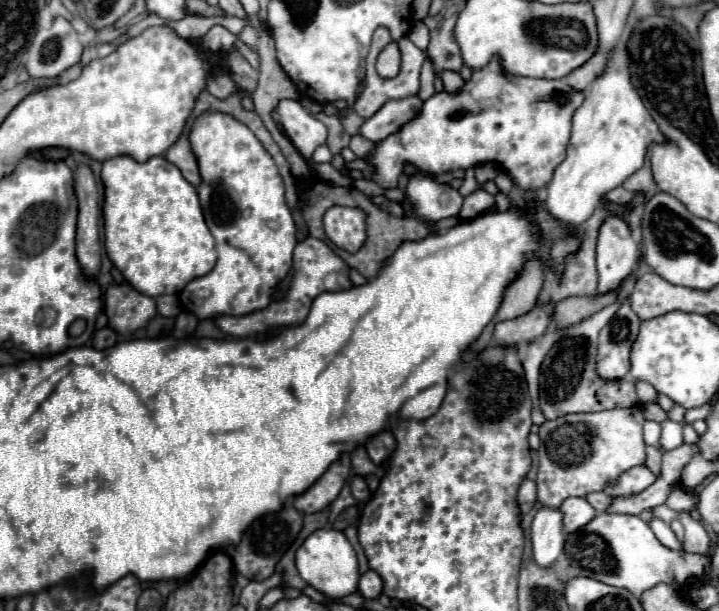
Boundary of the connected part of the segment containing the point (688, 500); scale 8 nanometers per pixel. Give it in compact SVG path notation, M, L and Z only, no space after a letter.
M675 488L667 498L667 506L677 512L681 512L681 510L691 512L693 508L697 508L697 496L687 494L687 490L683 490L683 488Z

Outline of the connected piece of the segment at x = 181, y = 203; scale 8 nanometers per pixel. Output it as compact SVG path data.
M117 156L103 162L100 176L105 186L105 202L102 205L105 250L109 260L117 266L117 270L133 290L151 298L157 298L161 294L177 294L191 280L205 276L215 266L217 250L213 236L203 220L197 192L189 182L185 182L177 166L165 162L163 156L155 156L143 164L135 162L129 156Z

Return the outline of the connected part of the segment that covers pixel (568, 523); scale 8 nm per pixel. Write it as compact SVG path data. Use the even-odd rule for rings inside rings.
M567 498L561 504L561 512L565 514L565 532L577 532L583 528L587 522L595 518L595 508L585 500L585 498Z

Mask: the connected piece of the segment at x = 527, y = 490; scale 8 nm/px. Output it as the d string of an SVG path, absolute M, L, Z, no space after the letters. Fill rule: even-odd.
M525 480L519 486L517 500L519 500L519 506L521 506L521 514L527 514L537 504L537 484L533 480Z

